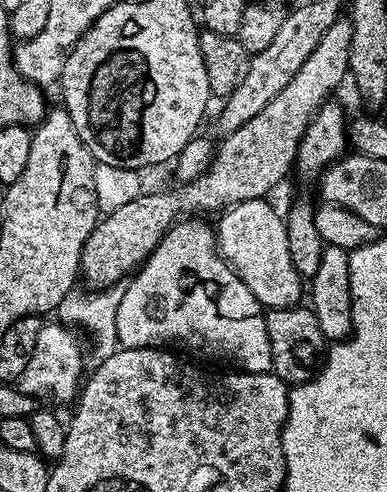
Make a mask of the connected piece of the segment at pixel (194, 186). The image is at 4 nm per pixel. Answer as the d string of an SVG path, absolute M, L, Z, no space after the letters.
M341 17L336 19L334 25L330 25L330 29L326 29L326 33L322 33L322 41L318 41L314 53L310 53L310 57L306 57L306 61L302 61L302 69L298 69L298 73L294 73L294 77L290 77L290 82L272 98L270 105L266 105L266 109L254 113L254 117L250 117L250 121L246 121L246 125L238 125L238 129L227 132L223 136L225 139L218 143L215 148L208 169L200 174L197 179L189 183L175 185L176 187L170 188L169 191L152 191L150 193L148 191L140 194L134 197L132 201L127 202L126 205L121 205L115 211L105 214L97 222L95 229L90 233L90 237L86 237L86 245L82 249L80 275L83 278L88 278L89 284L87 283L87 286L92 289L101 289L112 287L127 280L162 241L162 237L170 230L173 223L183 220L193 213L204 213L200 211L220 213L236 203L271 196L271 191L288 174L290 176L293 174L298 145L302 141L310 121L314 118L316 112L325 103L329 102L331 95L328 94L349 74L348 62L350 61L351 44L351 18Z

